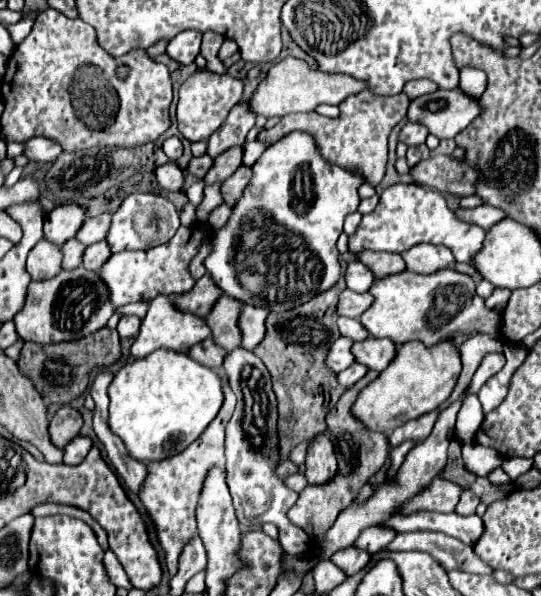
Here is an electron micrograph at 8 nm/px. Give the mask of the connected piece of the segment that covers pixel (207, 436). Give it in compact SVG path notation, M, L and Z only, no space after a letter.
M221 370L221 382L223 382L223 406L215 420L207 426L207 432L187 448L187 452L181 452L179 456L171 456L167 460L161 460L159 464L149 464L149 476L147 476L147 488L143 488L143 506L153 522L153 532L155 538L165 552L165 566L169 574L173 576L177 572L177 558L187 540L195 534L197 524L195 524L195 506L199 498L199 488L209 472L211 466L225 468L225 454L223 454L223 442L225 442L225 424L229 422L233 408L235 408L235 394L229 386L227 374Z

